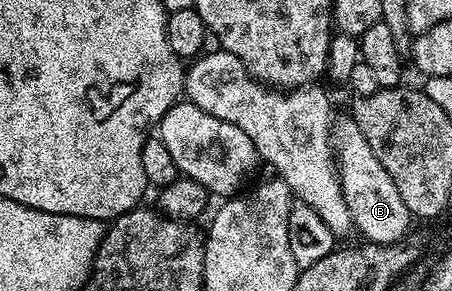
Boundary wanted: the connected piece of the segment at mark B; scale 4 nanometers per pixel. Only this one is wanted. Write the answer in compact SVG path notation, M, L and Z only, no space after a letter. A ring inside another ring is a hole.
M345 118L338 128L336 125L331 143L338 164L344 201L351 212L354 229L359 230L366 241L373 243L393 244L408 237L413 217L400 197L395 182L392 182L387 170L384 170L379 160L375 158L366 138L360 134L358 124L351 118Z

